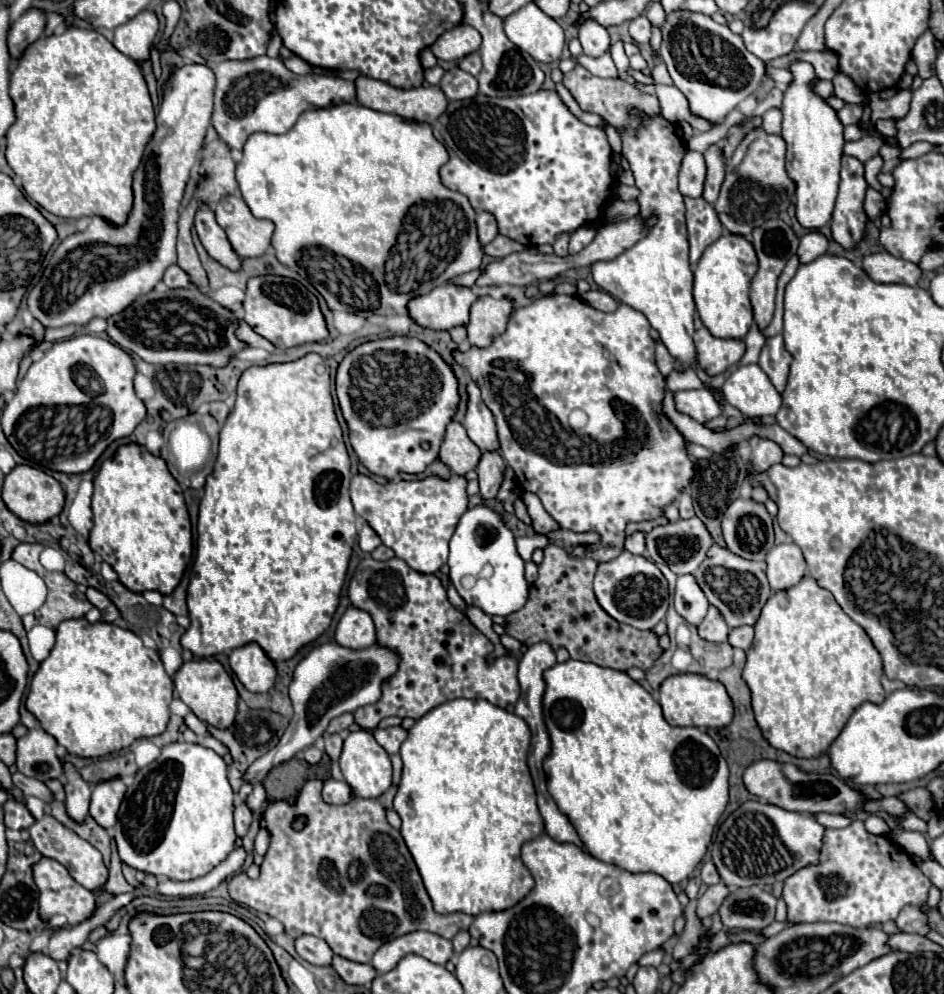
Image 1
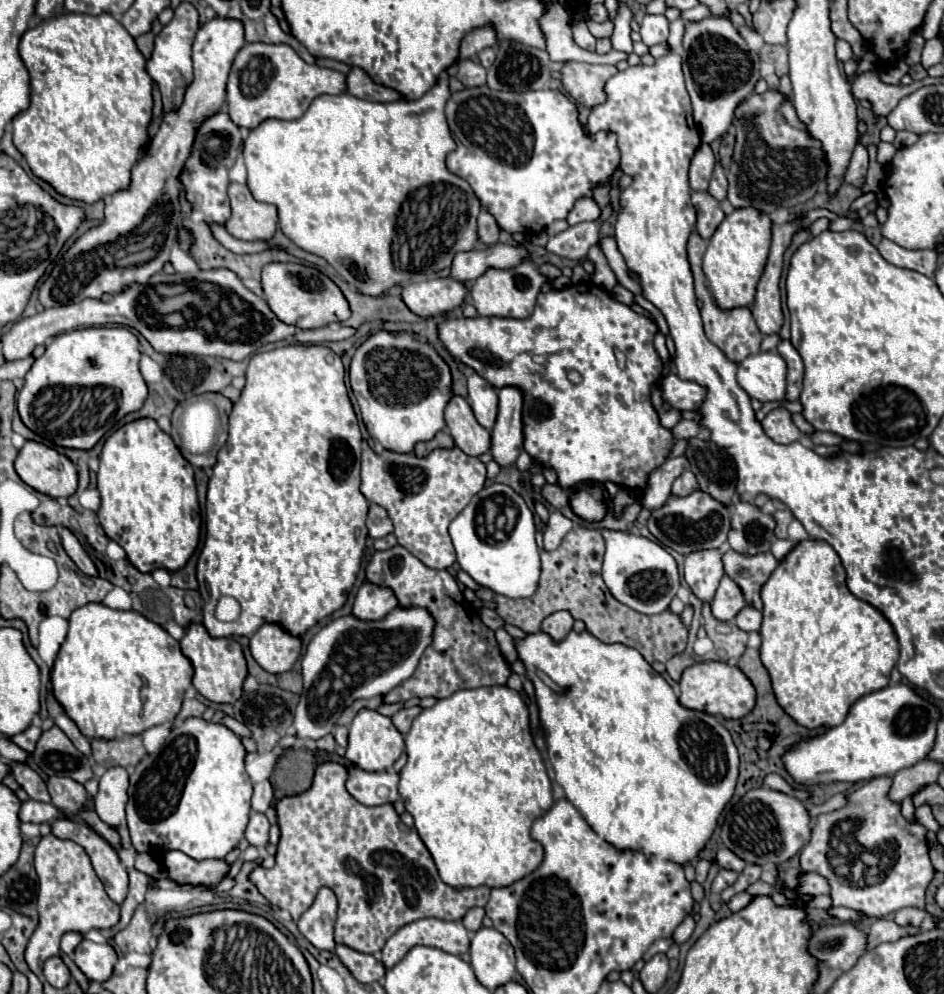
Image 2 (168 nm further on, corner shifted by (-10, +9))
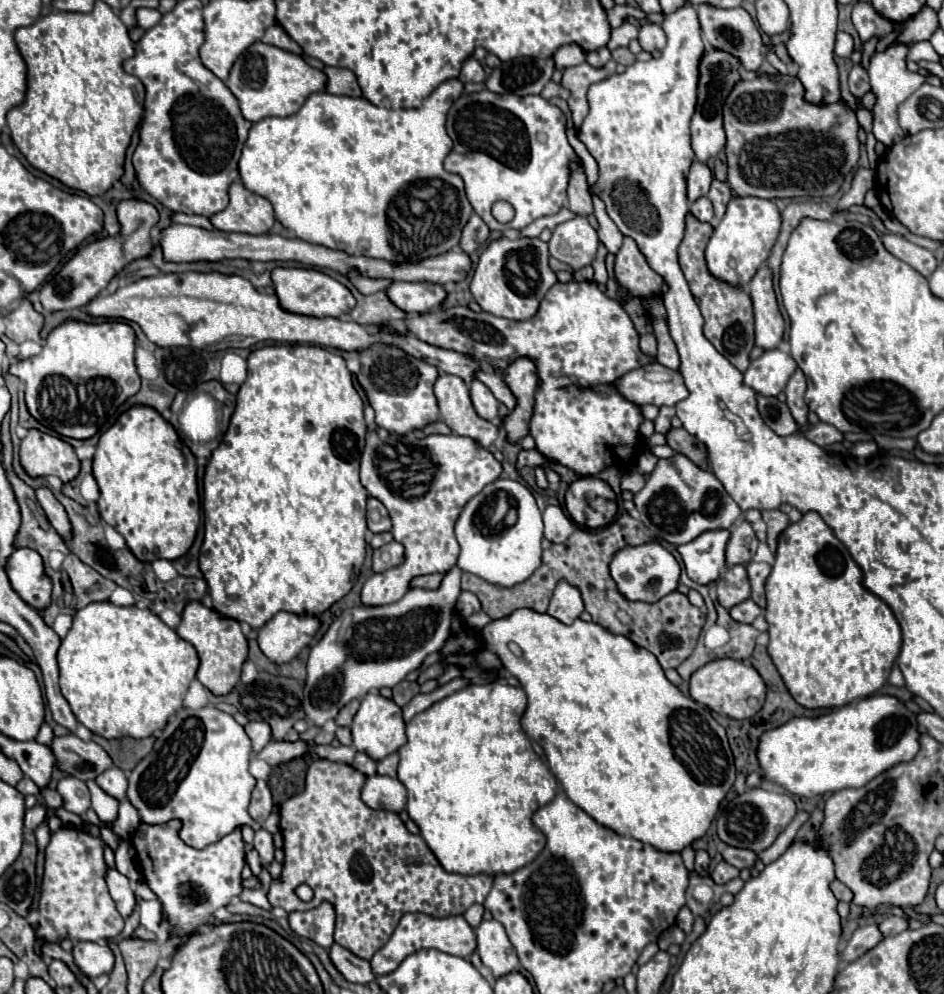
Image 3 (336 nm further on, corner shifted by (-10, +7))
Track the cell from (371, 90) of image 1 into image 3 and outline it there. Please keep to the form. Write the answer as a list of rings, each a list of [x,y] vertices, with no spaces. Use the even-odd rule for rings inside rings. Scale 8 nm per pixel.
[[[324,67],[324,73],[328,77],[328,83],[324,87],[326,93],[332,95],[348,95],[348,97],[360,97],[360,85],[350,69],[342,67]]]

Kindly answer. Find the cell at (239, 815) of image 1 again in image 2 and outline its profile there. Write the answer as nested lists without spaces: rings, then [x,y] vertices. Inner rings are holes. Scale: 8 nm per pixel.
[[[252,811],[248,827],[246,827],[248,843],[256,845],[256,847],[266,847],[268,845],[268,829],[270,829],[270,823],[268,823],[266,815]]]

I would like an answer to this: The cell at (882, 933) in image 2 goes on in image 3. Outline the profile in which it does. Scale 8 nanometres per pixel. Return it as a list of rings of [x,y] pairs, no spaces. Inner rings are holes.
[[[870,923],[866,927],[860,927],[854,931],[852,939],[846,943],[844,951],[842,951],[842,959],[844,961],[856,961],[858,957],[862,957],[866,951],[870,951],[870,947],[878,945],[882,941],[882,933],[878,931],[876,923]]]

